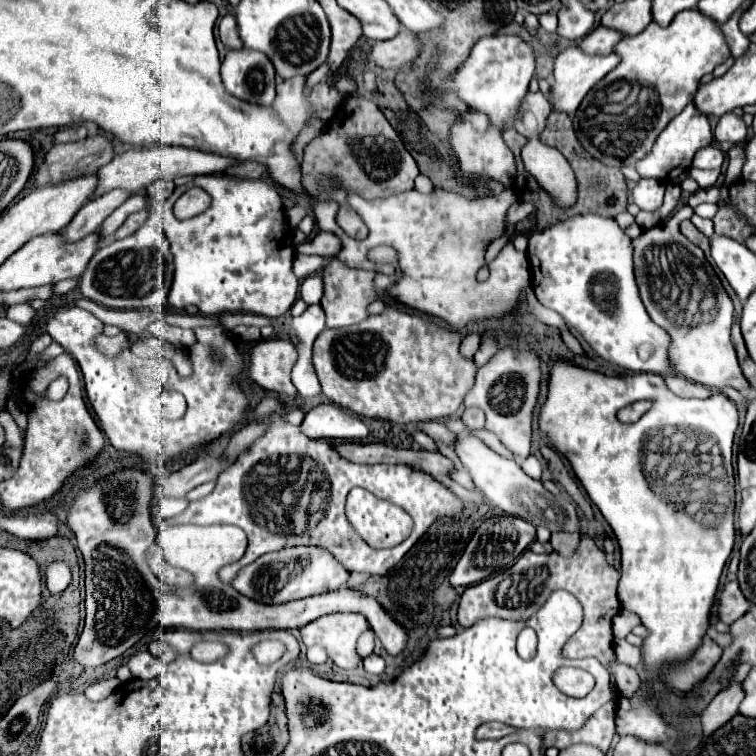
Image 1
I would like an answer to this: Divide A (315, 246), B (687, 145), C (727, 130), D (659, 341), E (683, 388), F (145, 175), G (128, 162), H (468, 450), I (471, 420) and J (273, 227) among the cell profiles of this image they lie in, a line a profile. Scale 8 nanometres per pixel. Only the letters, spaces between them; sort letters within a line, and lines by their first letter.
A
B
C
D
E
F G
H
I
J

